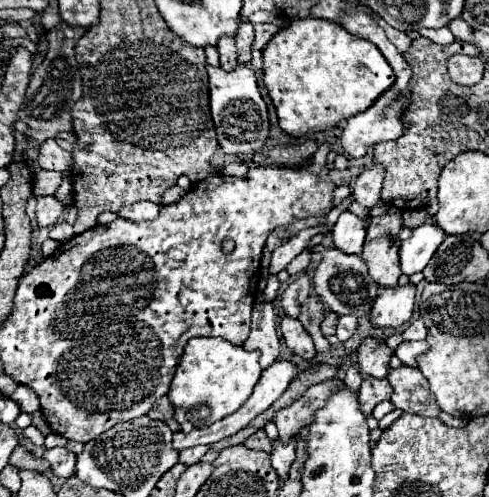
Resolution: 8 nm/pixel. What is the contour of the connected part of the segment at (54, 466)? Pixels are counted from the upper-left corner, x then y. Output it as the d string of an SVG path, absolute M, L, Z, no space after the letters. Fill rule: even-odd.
M55 447L55 449L47 449L43 453L43 459L49 461L51 465L51 473L57 477L71 477L75 473L75 455L71 451L67 451L65 447Z

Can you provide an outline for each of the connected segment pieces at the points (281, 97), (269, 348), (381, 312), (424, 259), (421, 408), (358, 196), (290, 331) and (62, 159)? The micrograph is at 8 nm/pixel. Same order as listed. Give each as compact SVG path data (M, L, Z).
M293 19L261 53L263 83L277 109L281 129L293 137L325 131L353 113L365 111L395 81L393 69L375 45L327 19Z
M259 291L251 313L251 333L243 343L243 349L259 351L259 365L261 369L267 369L279 357L279 335L273 305L269 301L261 301L261 295L263 293Z
M397 285L381 289L371 307L371 321L377 327L399 327L411 319L415 309L415 285Z
M437 225L415 227L413 235L405 239L399 249L401 271L405 275L421 271L429 263L429 259L433 257L433 253L437 251L443 239L445 239L445 233Z
M401 365L397 369L389 369L387 381L393 387L391 403L397 409L421 417L435 417L439 413L435 397L429 391L429 383L417 367Z
M373 165L371 169L363 171L363 173L355 179L355 185L353 185L355 203L371 209L371 207L379 201L381 183L383 183L383 167L381 167L381 165Z
M283 315L281 321L279 321L279 329L281 329L281 335L283 335L283 341L287 343L287 347L301 355L303 359L311 361L315 357L315 347L313 347L313 341L311 337L305 333L303 325L297 321L297 319L291 319L289 315Z
M45 139L39 149L39 167L41 169L53 169L53 171L69 171L73 157L71 153L63 151L55 139Z

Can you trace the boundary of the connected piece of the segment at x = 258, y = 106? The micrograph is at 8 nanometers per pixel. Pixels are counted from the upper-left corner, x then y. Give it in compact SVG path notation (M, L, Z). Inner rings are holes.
M239 65L231 73L227 73L221 67L207 67L207 73L209 73L211 115L213 115L219 147L227 155L257 153L269 137L269 113L257 87L255 71L249 69L247 65Z

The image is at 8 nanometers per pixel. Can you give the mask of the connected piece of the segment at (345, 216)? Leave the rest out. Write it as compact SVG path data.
M343 211L333 225L331 239L339 251L359 255L365 241L365 223L351 211Z

